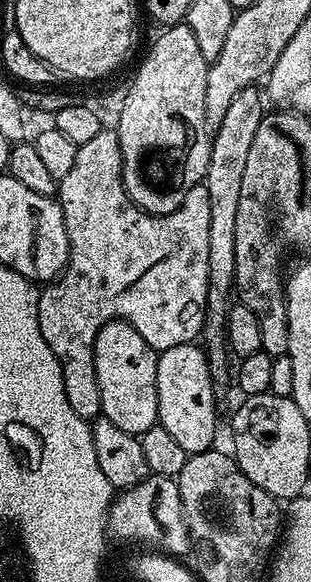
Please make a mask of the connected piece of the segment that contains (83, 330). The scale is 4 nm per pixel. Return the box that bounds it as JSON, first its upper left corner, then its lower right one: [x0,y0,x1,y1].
[39,128,209,420]

